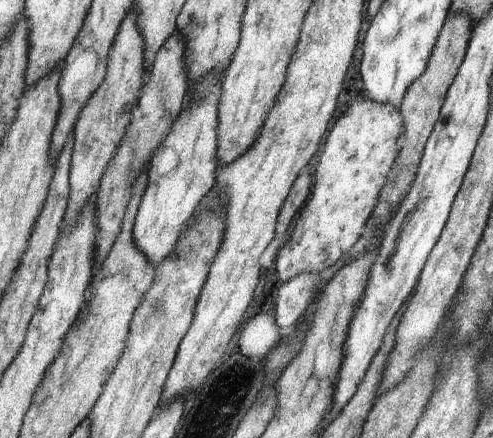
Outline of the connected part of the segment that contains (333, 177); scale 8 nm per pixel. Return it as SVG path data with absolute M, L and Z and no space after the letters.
M363 98L347 107L326 134L323 152L311 176L313 178L311 193L309 192L305 204L299 210L299 218L293 224L293 231L288 235L285 244L277 251L272 263L277 280L282 283L299 274L320 273L357 242L371 210L377 204L377 196L387 180L387 172L401 148L404 134L403 120L401 120L399 109L395 110L389 104L379 104L379 102L371 102Z

